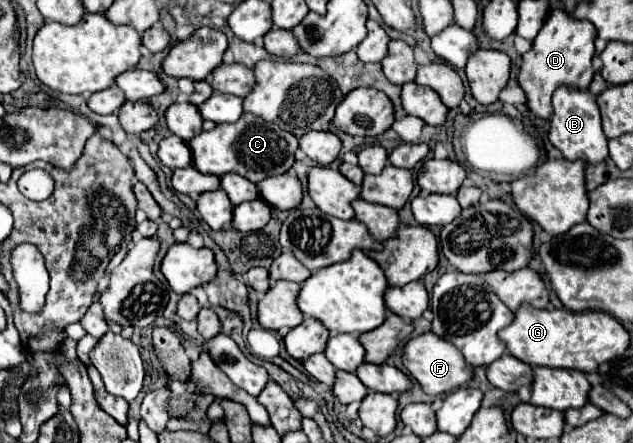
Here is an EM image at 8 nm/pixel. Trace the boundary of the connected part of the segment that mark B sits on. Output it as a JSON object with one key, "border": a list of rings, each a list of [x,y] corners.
{"border":[[[559,87],[555,91],[549,141],[563,153],[567,161],[583,159],[589,165],[597,165],[609,159],[609,147],[607,147],[607,137],[601,127],[599,107],[595,103],[595,97],[589,91],[567,89],[567,87]]]}

